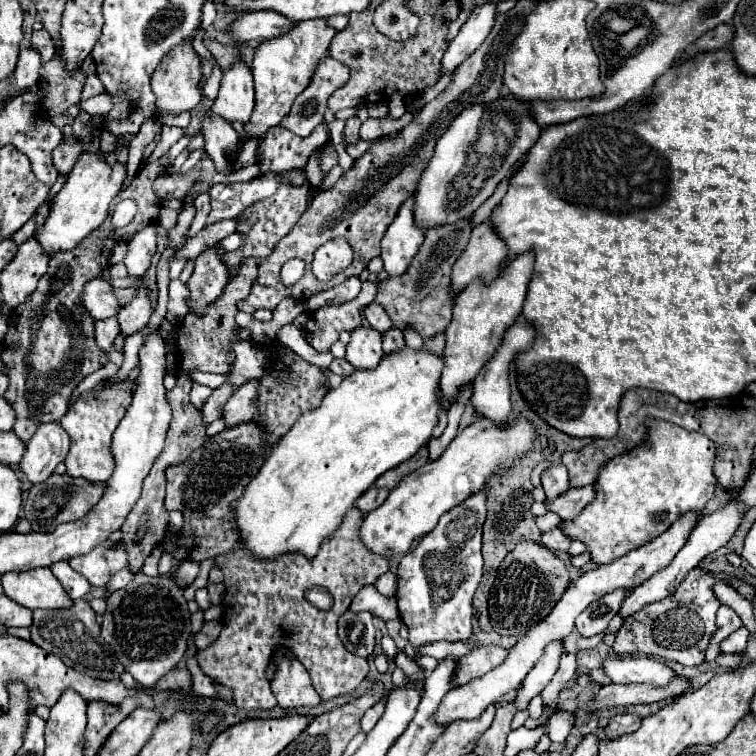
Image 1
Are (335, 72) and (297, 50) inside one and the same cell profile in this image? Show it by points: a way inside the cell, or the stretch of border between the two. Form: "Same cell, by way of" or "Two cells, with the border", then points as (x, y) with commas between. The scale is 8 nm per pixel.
Two cells, with the border (280, 125), (282, 120), (289, 114), (295, 99), (309, 86), (313, 71), (316, 71), (317, 65), (327, 55)

